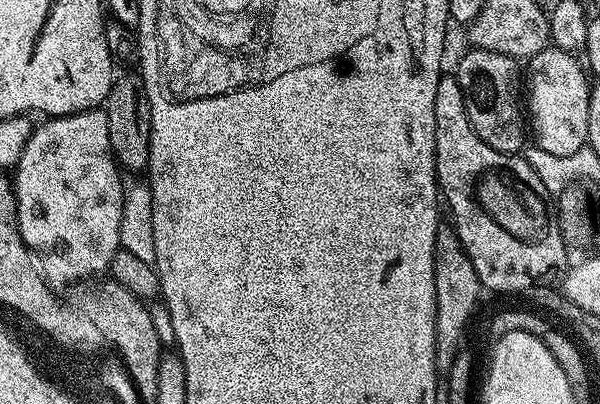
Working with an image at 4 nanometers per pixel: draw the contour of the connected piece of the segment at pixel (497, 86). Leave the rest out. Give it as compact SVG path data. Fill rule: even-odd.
M468 51L454 76L462 87L466 115L482 143L494 151L519 154L526 145L526 117L522 112L522 77L516 74L516 65L517 58L501 53Z

